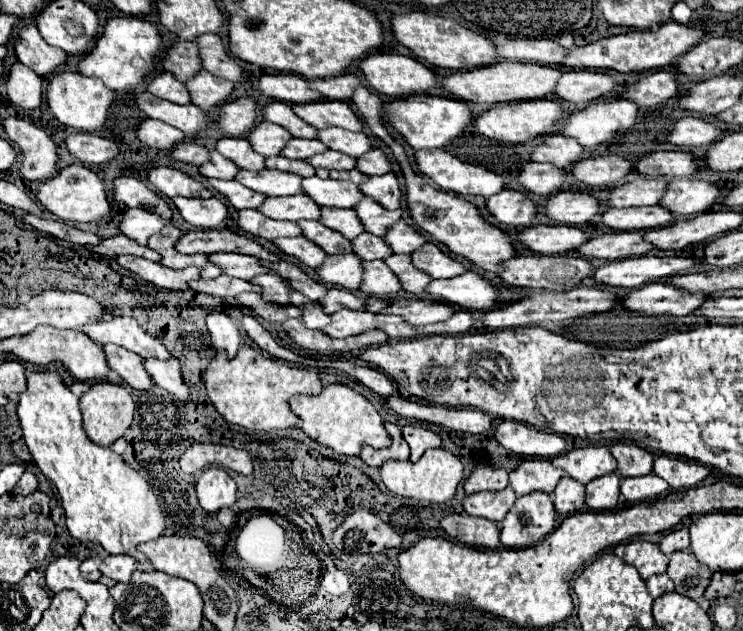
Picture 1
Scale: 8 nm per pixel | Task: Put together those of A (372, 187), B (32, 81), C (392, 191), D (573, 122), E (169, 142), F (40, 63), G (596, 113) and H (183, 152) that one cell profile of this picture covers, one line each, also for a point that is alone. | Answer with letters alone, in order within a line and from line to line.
A C
B
D G
E
F
H

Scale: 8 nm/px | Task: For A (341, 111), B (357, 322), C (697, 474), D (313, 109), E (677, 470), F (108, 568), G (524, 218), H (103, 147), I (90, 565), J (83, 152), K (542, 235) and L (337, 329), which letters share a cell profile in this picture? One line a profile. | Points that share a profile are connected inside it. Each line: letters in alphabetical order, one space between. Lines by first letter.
A D
B L
C E
F
G
H J
I
K

